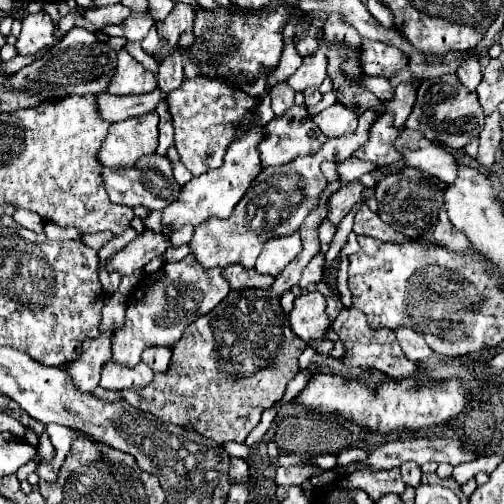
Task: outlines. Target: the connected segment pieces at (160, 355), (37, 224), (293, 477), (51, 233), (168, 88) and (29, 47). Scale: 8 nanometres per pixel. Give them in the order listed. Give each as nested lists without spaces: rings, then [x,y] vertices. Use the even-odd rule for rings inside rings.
[[[148,348],[142,352],[142,362],[148,364],[154,372],[166,372],[170,364],[172,348]]]
[[[16,210],[16,212],[14,212],[14,220],[16,220],[20,226],[30,228],[30,230],[42,230],[42,226],[44,226],[44,222],[42,222],[42,218],[40,218],[38,214],[26,212],[26,210]]]
[[[290,466],[290,468],[276,468],[274,482],[276,486],[300,486],[304,480],[320,474],[320,468],[308,468],[308,466]]]
[[[46,224],[44,226],[44,234],[50,238],[50,240],[66,240],[66,238],[80,238],[82,232],[76,230],[76,228],[60,228],[60,226],[54,226],[54,224]]]
[[[172,54],[168,58],[164,58],[160,62],[160,70],[158,70],[158,86],[164,92],[172,92],[176,90],[184,80],[184,66],[178,54]]]
[[[46,12],[28,14],[22,20],[22,32],[16,42],[18,54],[20,56],[34,56],[34,54],[46,50],[48,46],[52,46],[56,40],[54,30],[56,30],[56,26],[54,26],[50,14],[46,14]]]

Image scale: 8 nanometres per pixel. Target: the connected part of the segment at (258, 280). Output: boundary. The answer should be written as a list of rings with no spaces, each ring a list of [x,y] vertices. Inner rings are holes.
[[[240,264],[224,268],[224,278],[230,284],[230,290],[244,290],[244,288],[270,288],[274,278],[258,274],[256,270],[246,270]]]

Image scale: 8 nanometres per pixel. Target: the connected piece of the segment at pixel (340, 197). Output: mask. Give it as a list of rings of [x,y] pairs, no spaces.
[[[358,180],[348,184],[346,188],[340,188],[340,192],[336,192],[336,196],[332,196],[332,200],[328,200],[326,220],[330,220],[334,226],[338,226],[340,220],[350,212],[350,208],[360,200],[362,188],[364,186]]]

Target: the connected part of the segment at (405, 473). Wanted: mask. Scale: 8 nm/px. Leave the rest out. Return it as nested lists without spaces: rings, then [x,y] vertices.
[[[402,464],[400,470],[402,470],[402,478],[404,478],[406,484],[410,484],[410,486],[418,486],[420,484],[422,470],[420,470],[418,464]]]

